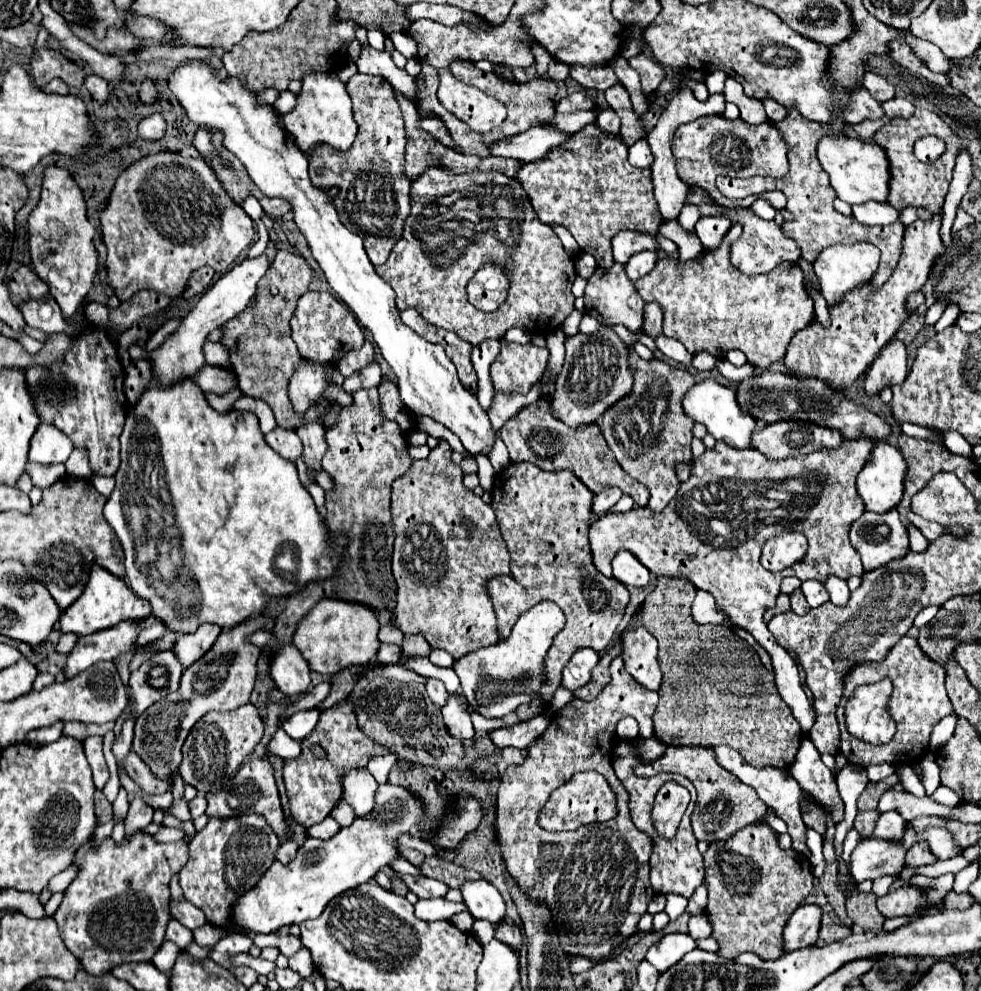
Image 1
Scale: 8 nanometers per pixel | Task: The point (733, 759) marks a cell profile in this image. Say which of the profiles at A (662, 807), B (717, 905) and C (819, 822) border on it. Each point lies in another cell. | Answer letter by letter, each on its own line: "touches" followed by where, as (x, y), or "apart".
A: apart
B: touches (799, 852)
C: touches (800, 810)

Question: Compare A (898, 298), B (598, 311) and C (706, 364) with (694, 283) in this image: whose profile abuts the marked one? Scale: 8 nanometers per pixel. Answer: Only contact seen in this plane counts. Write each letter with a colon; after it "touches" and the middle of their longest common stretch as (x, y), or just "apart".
A: touches (794, 335)
B: touches (638, 293)
C: touches (707, 352)

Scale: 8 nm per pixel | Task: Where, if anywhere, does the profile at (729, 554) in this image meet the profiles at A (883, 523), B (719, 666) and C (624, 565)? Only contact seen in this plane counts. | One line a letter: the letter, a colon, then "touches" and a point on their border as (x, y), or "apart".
A: touches (852, 545)
B: touches (787, 703)
C: touches (633, 555)

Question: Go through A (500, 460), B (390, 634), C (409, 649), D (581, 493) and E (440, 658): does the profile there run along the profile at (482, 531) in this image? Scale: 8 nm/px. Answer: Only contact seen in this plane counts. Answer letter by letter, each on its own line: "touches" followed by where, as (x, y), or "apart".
A: apart
B: touches (397, 626)
C: touches (422, 634)
D: touches (498, 575)
E: touches (446, 651)

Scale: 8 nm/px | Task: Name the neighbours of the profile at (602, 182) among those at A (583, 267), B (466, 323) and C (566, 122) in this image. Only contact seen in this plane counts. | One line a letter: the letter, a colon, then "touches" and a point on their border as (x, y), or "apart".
A: touches (592, 256)
B: touches (531, 202)
C: touches (584, 126)

